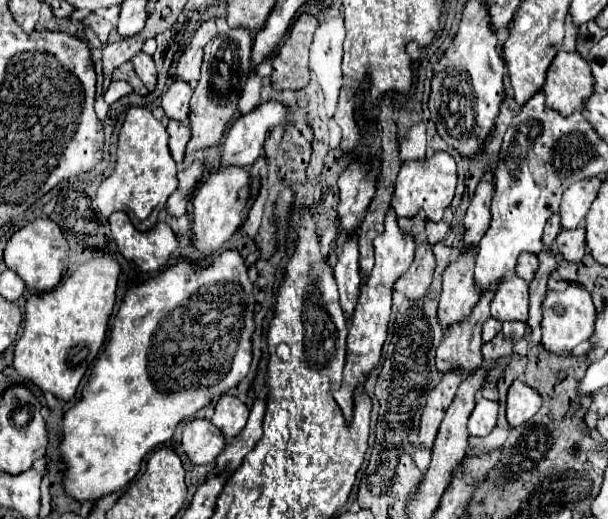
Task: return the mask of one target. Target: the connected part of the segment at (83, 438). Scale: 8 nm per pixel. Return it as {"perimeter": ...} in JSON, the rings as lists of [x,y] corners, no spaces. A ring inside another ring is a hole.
{"perimeter":[[[234,249],[222,251],[214,259],[214,263],[210,267],[196,267],[196,265],[192,265],[188,261],[178,261],[172,267],[168,267],[166,271],[162,271],[158,277],[128,289],[128,293],[126,293],[126,297],[124,297],[124,301],[120,305],[120,311],[114,317],[110,341],[104,347],[102,355],[98,357],[98,361],[94,365],[94,371],[90,375],[90,379],[88,379],[88,385],[82,389],[82,399],[64,413],[64,421],[62,421],[64,433],[62,433],[62,443],[60,443],[60,457],[64,461],[64,489],[72,499],[80,501],[80,503],[82,501],[92,501],[92,499],[100,499],[104,495],[110,495],[110,493],[120,491],[122,487],[126,487],[136,477],[136,473],[140,471],[142,459],[152,449],[166,443],[172,437],[176,425],[182,419],[188,421],[202,407],[210,405],[214,399],[218,399],[224,393],[228,393],[230,389],[234,389],[246,377],[246,373],[250,369],[250,361],[252,361],[252,343],[250,343],[250,339],[252,339],[252,331],[254,331],[254,305],[256,305],[256,299],[254,299],[252,291],[254,291],[254,285],[248,279],[248,269],[244,265],[244,259]]]}

